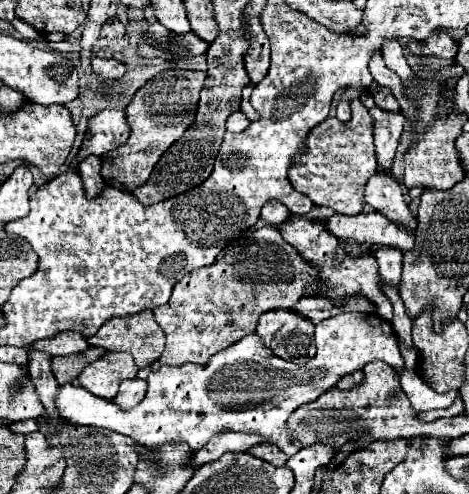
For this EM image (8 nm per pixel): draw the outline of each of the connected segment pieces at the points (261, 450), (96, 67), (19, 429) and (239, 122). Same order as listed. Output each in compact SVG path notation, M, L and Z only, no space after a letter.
M256 444L256 446L252 446L252 448L248 450L248 454L266 460L266 462L270 462L272 466L284 466L286 460L288 460L288 456L286 456L278 446L274 446L274 444Z
M92 58L92 70L98 80L116 80L122 78L126 72L126 66L114 58L102 60L102 58Z
M20 420L20 422L8 424L8 428L14 434L30 434L30 432L36 432L38 430L38 424L36 424L36 420Z
M234 112L234 114L228 116L226 130L228 130L228 132L240 132L240 130L244 130L248 124L250 124L250 120L248 120L242 112Z

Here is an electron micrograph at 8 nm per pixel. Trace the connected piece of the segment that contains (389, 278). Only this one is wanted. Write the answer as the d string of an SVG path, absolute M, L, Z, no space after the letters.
M380 246L374 252L378 260L378 272L380 280L390 286L398 286L400 282L400 272L402 272L402 252L398 248L390 246Z

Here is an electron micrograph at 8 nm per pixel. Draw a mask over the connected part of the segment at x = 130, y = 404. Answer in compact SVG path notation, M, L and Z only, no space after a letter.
M138 378L124 380L112 402L116 402L116 406L122 406L122 410L130 410L142 402L144 394L146 394L146 382L144 380L138 380Z

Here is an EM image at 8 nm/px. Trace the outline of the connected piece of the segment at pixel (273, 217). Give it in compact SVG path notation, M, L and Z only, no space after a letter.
M268 202L264 208L262 208L262 214L260 218L266 222L266 224L272 224L272 226L280 226L284 224L288 218L290 218L290 210L282 204L282 202Z

